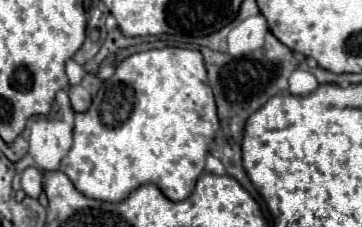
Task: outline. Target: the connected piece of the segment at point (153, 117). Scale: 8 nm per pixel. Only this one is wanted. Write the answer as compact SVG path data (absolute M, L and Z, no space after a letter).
M163 47L163 49L151 49L151 51L143 51L143 53L135 53L131 57L127 57L125 61L121 61L117 65L117 71L111 79L107 79L101 87L101 91L93 97L93 103L87 111L83 113L75 113L75 127L73 127L73 147L69 149L69 153L61 159L59 169L71 179L71 183L77 187L77 191L81 191L85 197L91 199L99 199L99 201L109 201L109 203L119 203L123 199L127 199L131 195L131 191L135 191L137 187L145 185L145 183L155 183L165 197L173 199L173 201L181 201L187 199L189 193L193 191L199 175L203 173L205 167L205 157L209 153L209 145L213 141L217 133L217 111L215 111L215 99L213 99L213 91L207 83L207 71L205 71L205 63L203 63L203 55L195 49L179 49L179 47Z

